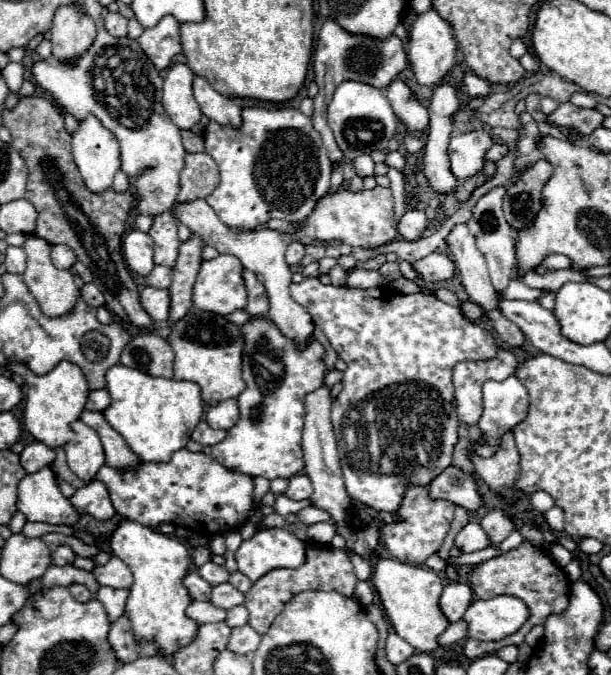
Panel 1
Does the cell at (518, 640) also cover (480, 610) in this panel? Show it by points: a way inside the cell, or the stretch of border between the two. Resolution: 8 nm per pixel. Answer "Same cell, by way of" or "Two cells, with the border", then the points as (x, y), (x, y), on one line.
Two cells, with the border (469, 637), (478, 639), (478, 642), (500, 641), (516, 633), (529, 620), (531, 615)

